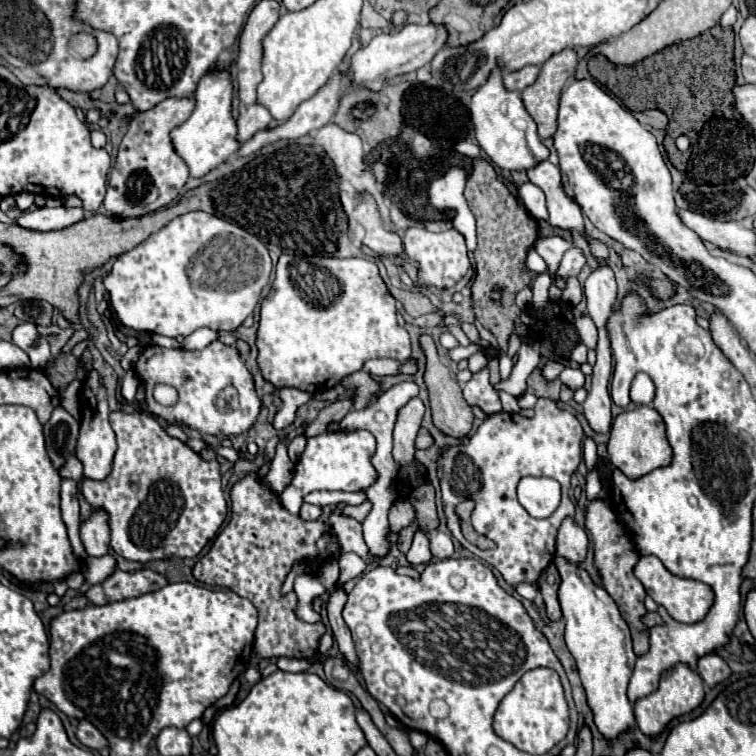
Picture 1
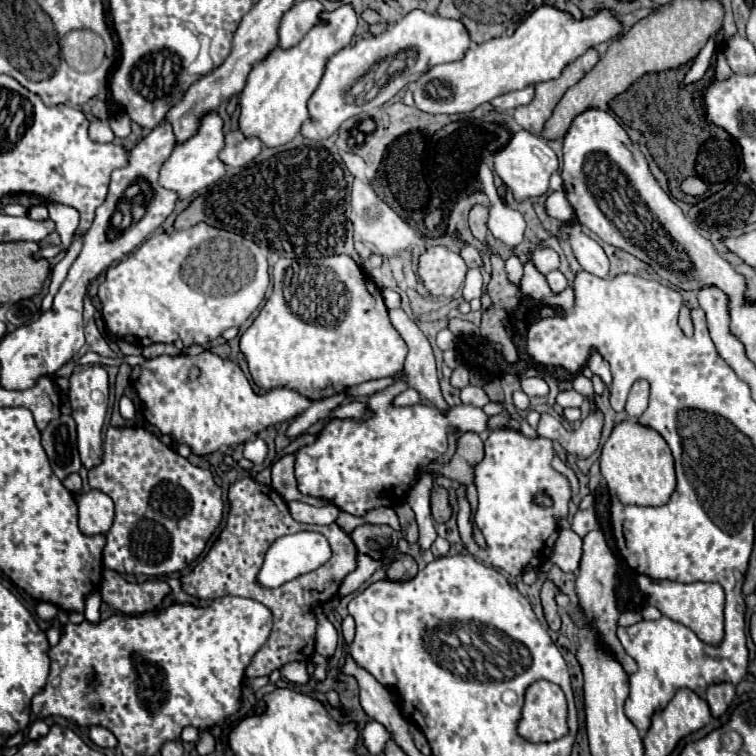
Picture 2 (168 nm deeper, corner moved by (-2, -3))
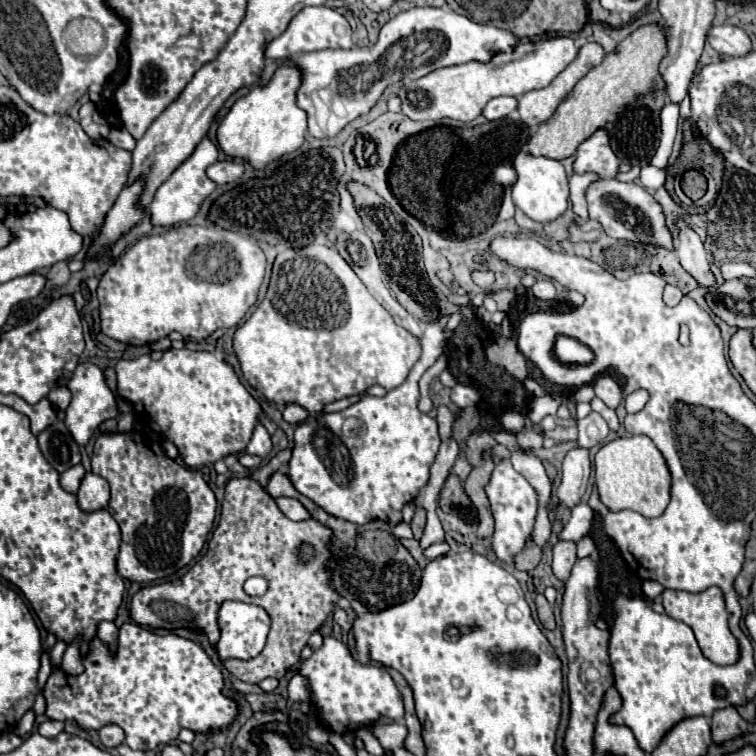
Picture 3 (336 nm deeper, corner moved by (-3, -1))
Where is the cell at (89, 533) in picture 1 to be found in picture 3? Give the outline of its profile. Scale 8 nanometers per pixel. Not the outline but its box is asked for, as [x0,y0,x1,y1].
[78,471,110,511]

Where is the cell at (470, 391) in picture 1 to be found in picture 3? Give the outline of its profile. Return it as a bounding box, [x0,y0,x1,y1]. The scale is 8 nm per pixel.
[450,385,480,409]

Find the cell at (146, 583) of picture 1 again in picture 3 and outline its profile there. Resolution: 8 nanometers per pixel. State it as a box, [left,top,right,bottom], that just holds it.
[130,477,340,683]

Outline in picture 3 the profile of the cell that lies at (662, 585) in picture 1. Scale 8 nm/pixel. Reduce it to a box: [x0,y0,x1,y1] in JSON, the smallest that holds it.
[662,587,740,665]

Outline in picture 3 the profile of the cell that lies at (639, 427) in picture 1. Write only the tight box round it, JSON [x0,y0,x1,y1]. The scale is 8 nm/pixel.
[594,437,670,517]

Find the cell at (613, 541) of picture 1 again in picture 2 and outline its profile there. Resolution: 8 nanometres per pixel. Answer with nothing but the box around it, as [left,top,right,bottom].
[577,529,637,673]

